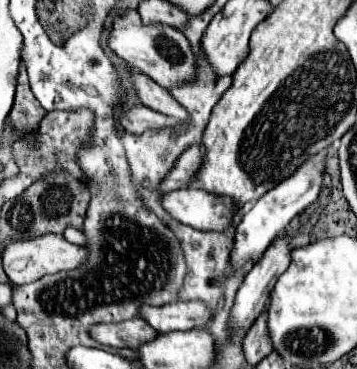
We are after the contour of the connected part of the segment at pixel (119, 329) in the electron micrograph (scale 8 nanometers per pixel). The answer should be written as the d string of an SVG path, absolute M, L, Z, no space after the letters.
M139 317L123 321L123 323L97 325L97 327L91 327L89 333L103 345L129 347L129 349L139 349L143 343L149 343L155 337L159 337L159 331L155 331L151 325L147 325Z

